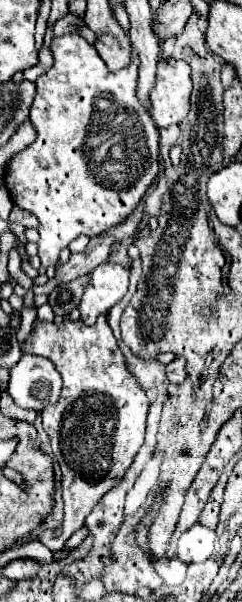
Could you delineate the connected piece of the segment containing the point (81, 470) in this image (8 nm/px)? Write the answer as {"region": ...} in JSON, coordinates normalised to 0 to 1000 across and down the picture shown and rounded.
{"region":[[[409,525],[384,542],[351,542],[335,532],[252,538],[145,535],[95,585],[202,595],[260,625],[244,668],[169,681],[178,711],[211,728],[219,757],[244,764],[260,784],[269,860],[252,877],[178,884],[161,900],[211,917],[244,917],[277,894],[343,874],[417,824],[508,797],[599,728],[616,661],[566,628],[525,615],[517,591],[434,525]]]}

